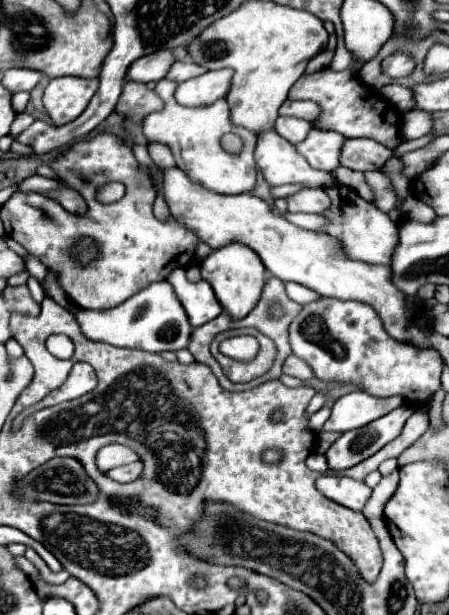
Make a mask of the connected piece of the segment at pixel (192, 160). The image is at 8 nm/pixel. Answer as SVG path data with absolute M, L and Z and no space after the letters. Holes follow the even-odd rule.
M160 80L156 84L156 94L164 100L164 108L160 112L150 114L142 126L144 136L154 138L154 142L164 142L170 146L176 166L184 170L184 174L194 182L204 186L216 194L242 194L250 192L256 182L256 164L254 164L254 148L256 148L256 134L246 128L238 128L230 120L230 108L226 100L218 100L204 108L186 108L174 100L176 82ZM226 132L240 134L244 140L244 150L240 156L230 156L222 150L220 138Z

